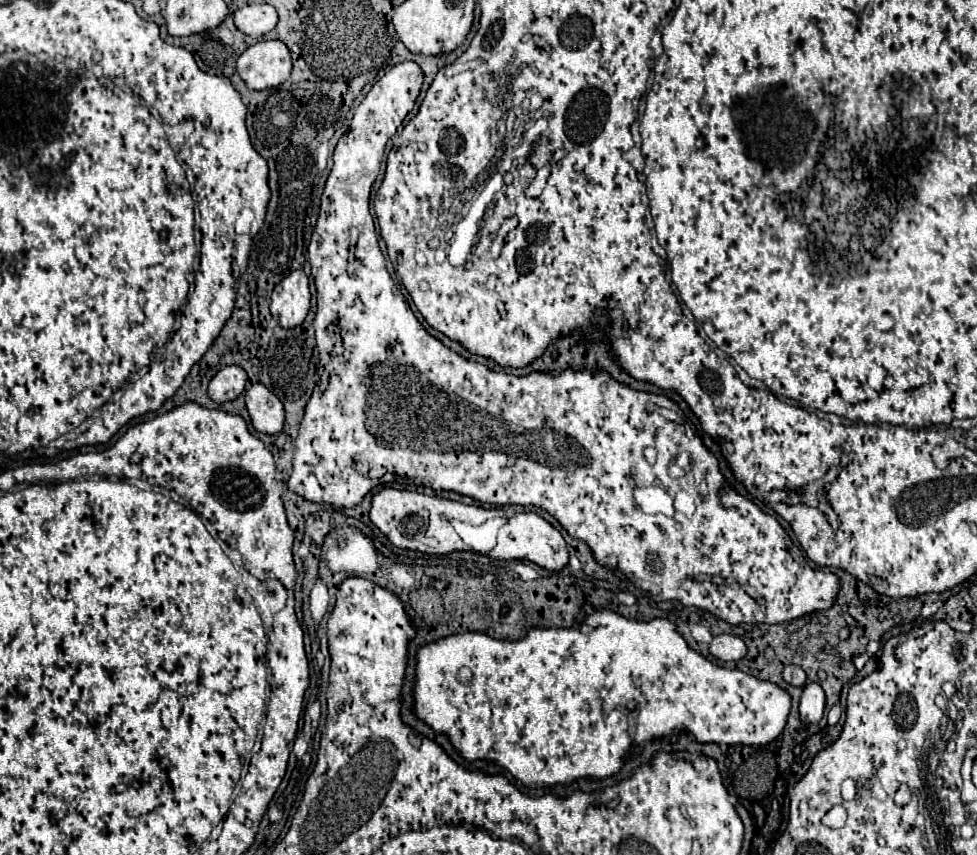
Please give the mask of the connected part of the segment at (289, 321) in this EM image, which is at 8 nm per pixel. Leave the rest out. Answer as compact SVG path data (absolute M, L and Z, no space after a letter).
M294 270L276 284L272 292L270 312L282 328L294 328L304 322L310 310L310 298L312 294L308 276L304 270Z

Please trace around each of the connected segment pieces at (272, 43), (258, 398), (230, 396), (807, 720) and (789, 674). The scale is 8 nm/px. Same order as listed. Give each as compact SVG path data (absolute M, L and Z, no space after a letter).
M262 40L246 48L236 60L236 70L252 90L276 88L290 76L290 52L280 40Z
M256 382L246 392L246 408L252 420L252 426L264 434L278 434L284 424L284 406L278 396Z
M232 364L232 366L224 366L222 370L216 372L216 376L210 380L210 386L208 386L208 396L222 404L222 402L228 402L228 400L234 400L240 396L240 392L244 390L246 386L246 372L244 368Z
M808 684L800 698L800 720L804 724L816 724L820 722L824 714L824 690L820 684Z
M786 666L782 672L782 678L784 678L784 682L788 682L792 686L802 686L806 680L806 674L800 666Z

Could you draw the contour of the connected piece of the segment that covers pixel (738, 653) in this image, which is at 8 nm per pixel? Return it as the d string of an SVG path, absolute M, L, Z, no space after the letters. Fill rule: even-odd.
M720 634L712 640L710 644L710 654L716 656L718 660L742 660L748 654L748 646L740 636L732 634Z

